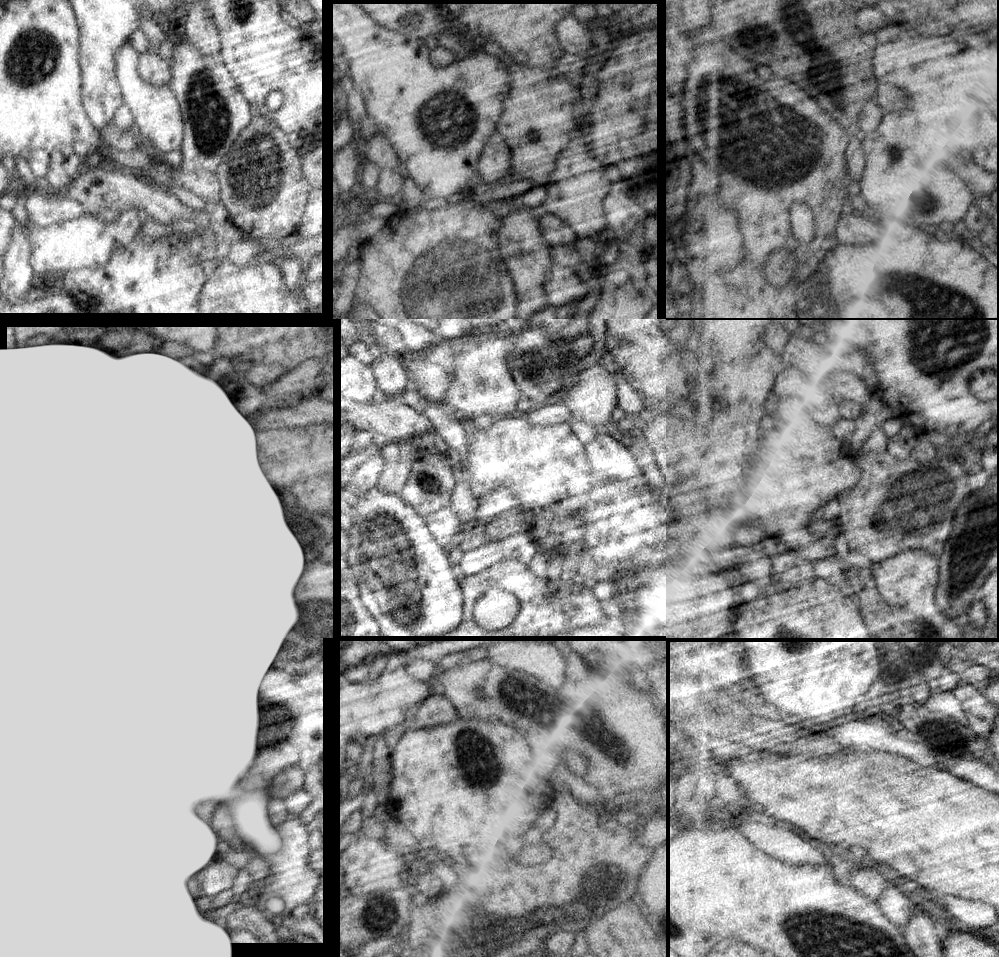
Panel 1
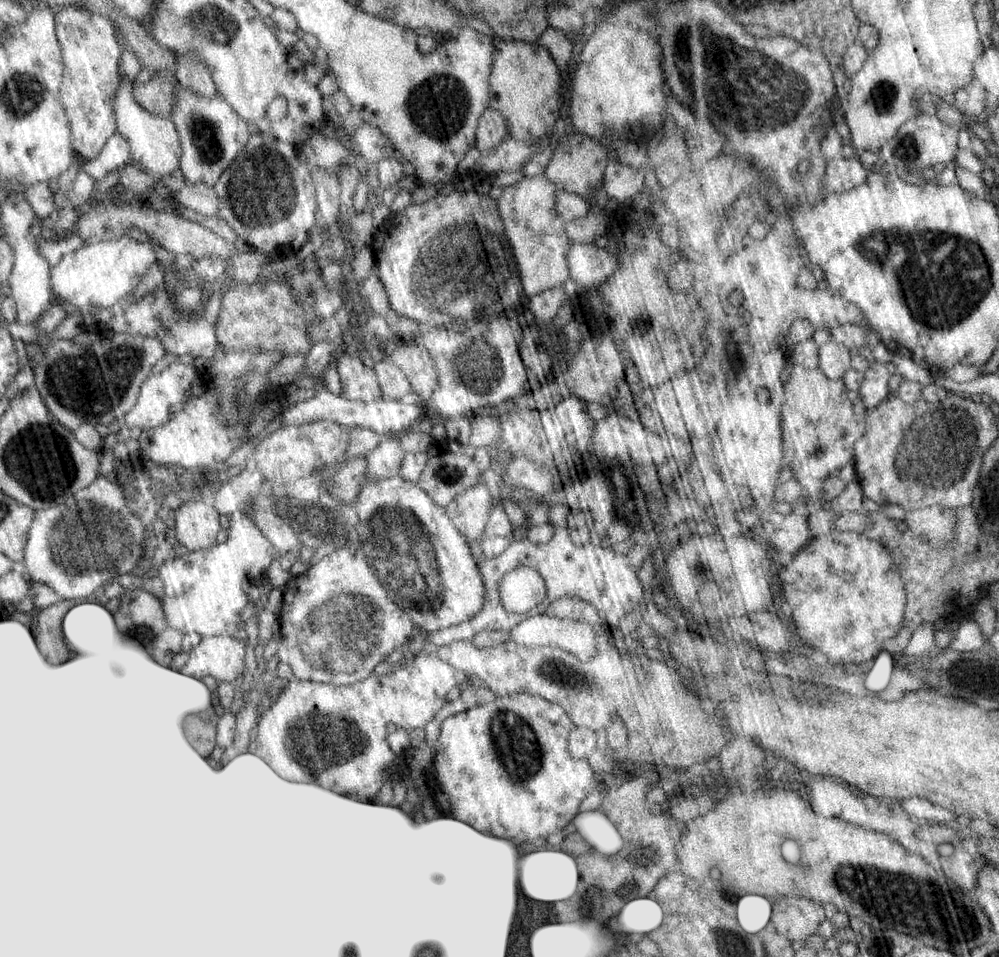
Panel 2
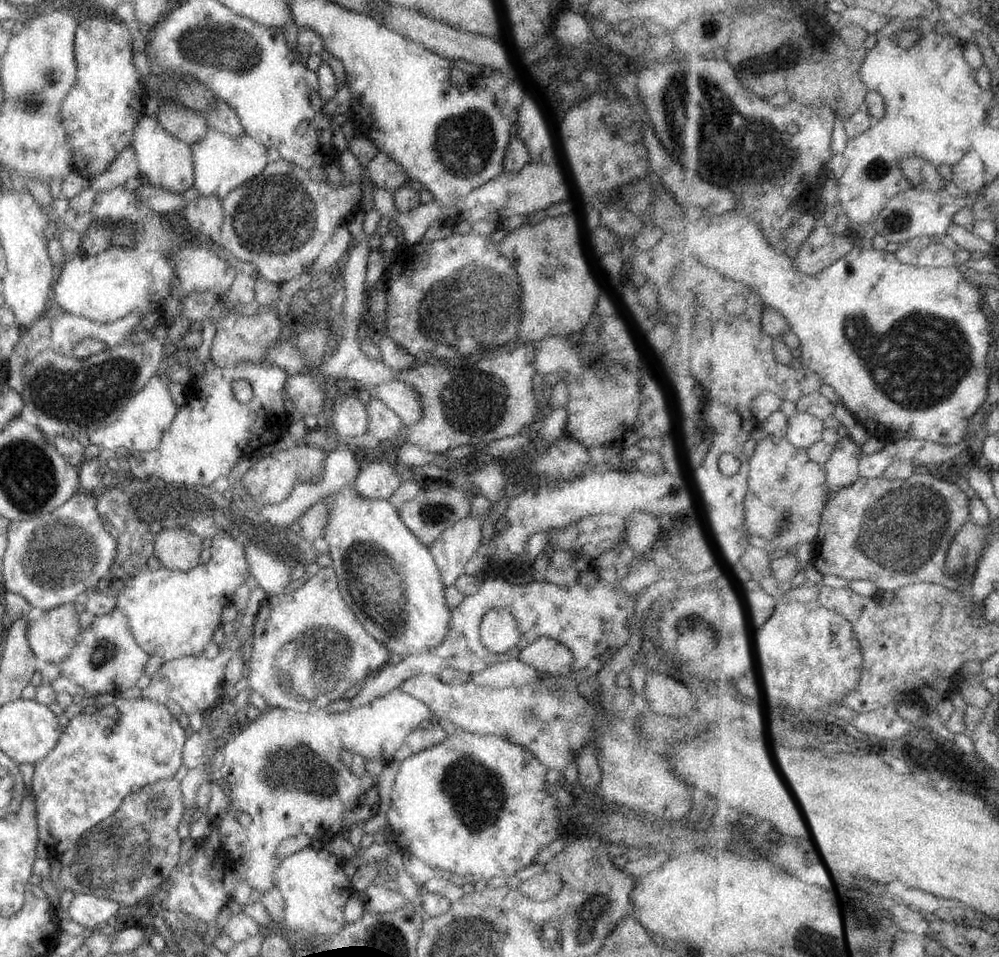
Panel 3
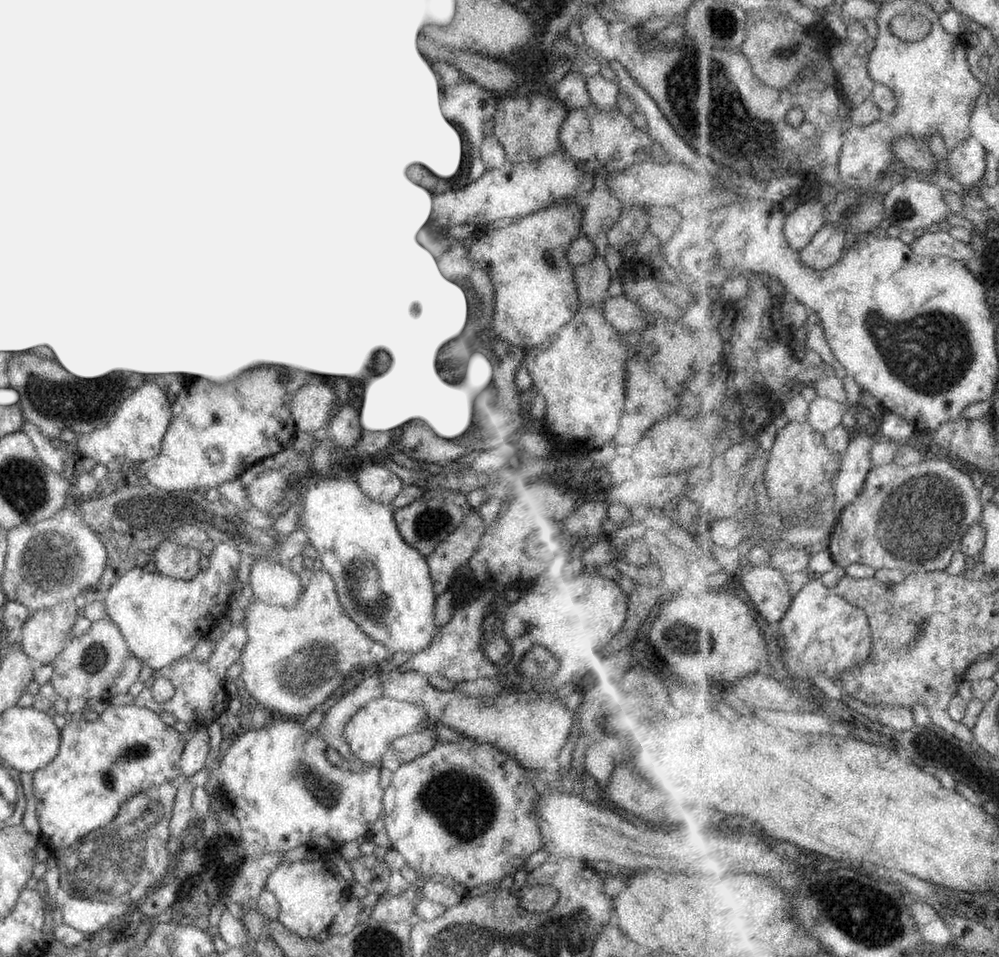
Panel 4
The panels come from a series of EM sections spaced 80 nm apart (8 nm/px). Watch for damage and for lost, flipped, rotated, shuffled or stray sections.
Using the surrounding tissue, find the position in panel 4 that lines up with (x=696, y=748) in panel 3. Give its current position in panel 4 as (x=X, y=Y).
(x=679, y=748)

